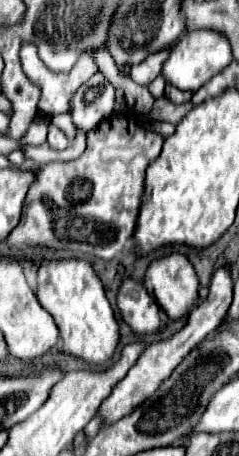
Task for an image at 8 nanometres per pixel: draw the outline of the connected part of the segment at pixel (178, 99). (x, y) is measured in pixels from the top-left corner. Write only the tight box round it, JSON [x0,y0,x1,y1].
[165,84,193,104]

